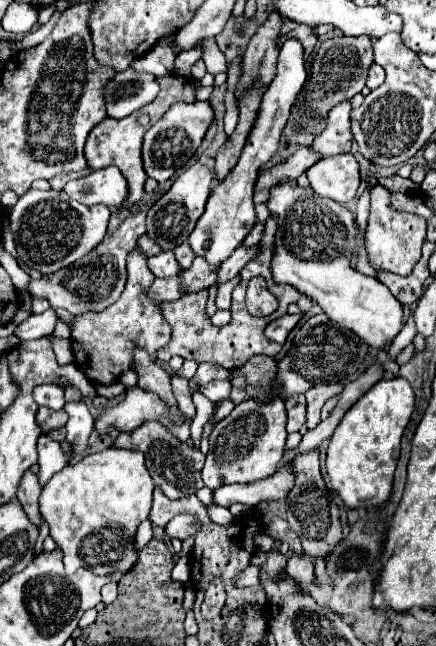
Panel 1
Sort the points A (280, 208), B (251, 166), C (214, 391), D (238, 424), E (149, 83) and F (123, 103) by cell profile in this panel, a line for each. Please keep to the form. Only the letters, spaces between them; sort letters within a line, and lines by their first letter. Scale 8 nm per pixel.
A
B
C
D
E F

